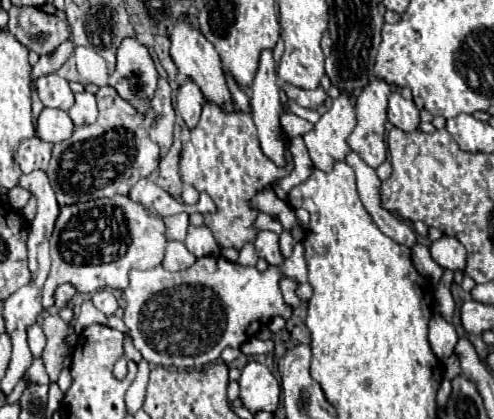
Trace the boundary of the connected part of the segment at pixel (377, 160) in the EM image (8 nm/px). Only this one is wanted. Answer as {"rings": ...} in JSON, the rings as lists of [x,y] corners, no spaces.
{"rings":[[[373,78],[355,98],[357,126],[347,138],[347,144],[357,152],[371,168],[377,168],[387,158],[385,146],[385,120],[387,120],[387,98],[391,84]]]}

